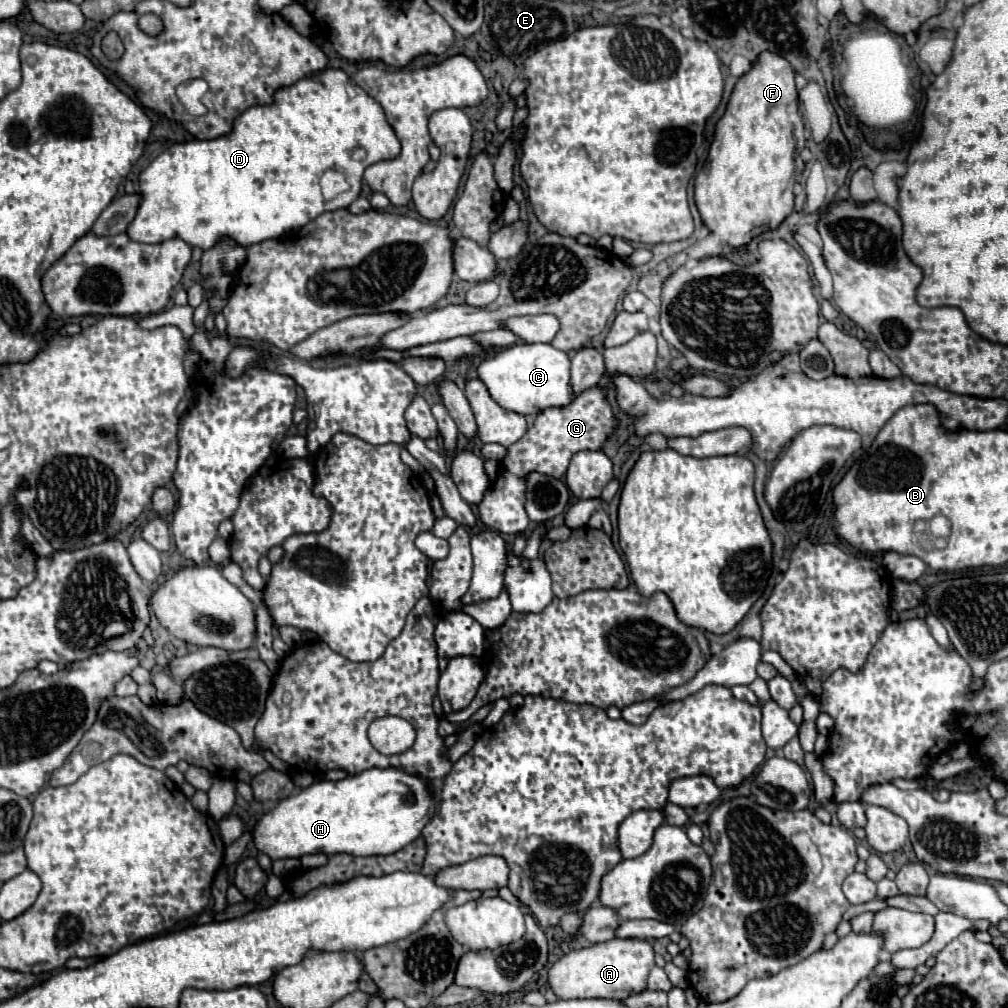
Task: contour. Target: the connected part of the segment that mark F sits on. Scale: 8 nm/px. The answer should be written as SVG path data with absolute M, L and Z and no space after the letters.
M763 52L759 56L759 62L751 68L751 72L747 72L745 76L739 78L739 82L735 84L735 90L731 94L731 100L727 104L727 110L725 110L725 116L717 122L717 128L715 128L715 140L711 144L711 150L709 150L709 160L707 164L703 166L703 170L697 174L695 178L695 204L697 204L697 210L703 218L703 224L709 228L709 232L717 234L719 238L723 238L731 248L741 248L741 246L747 246L759 232L765 232L765 230L775 230L791 212L793 212L793 200L795 200L795 194L793 194L793 186L795 186L795 172L797 168L801 170L801 160L799 160L799 154L801 150L805 148L805 126L801 122L801 114L799 114L799 100L797 100L797 90L795 90L795 72L789 68L789 62L781 56L773 56L771 52Z

